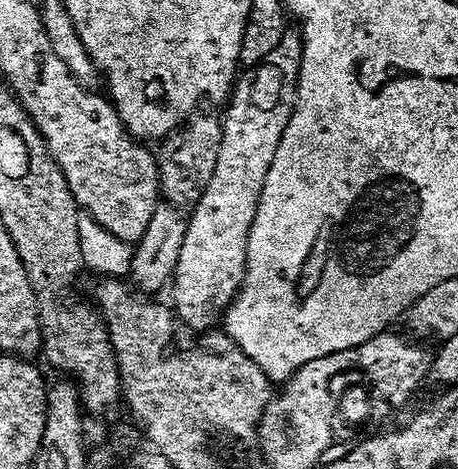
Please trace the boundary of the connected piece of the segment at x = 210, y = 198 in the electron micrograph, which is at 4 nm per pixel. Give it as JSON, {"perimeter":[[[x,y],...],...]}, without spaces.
{"perimeter":[[[298,29],[284,30],[281,44],[277,44],[277,48],[273,48],[273,52],[265,56],[265,60],[246,67],[236,77],[226,103],[227,111],[221,114],[223,135],[221,148],[217,148],[217,164],[213,168],[213,176],[209,176],[209,184],[205,184],[201,200],[195,202],[190,209],[185,241],[181,244],[181,256],[177,256],[177,268],[169,283],[169,302],[176,319],[182,325],[184,322],[185,325],[192,326],[195,332],[211,330],[216,325],[215,321],[224,317],[227,307],[234,302],[243,287],[243,279],[247,277],[249,232],[257,216],[257,204],[265,188],[265,176],[269,176],[269,164],[273,164],[273,156],[277,156],[277,144],[281,144],[281,136],[295,111],[302,55],[303,39]]]}

